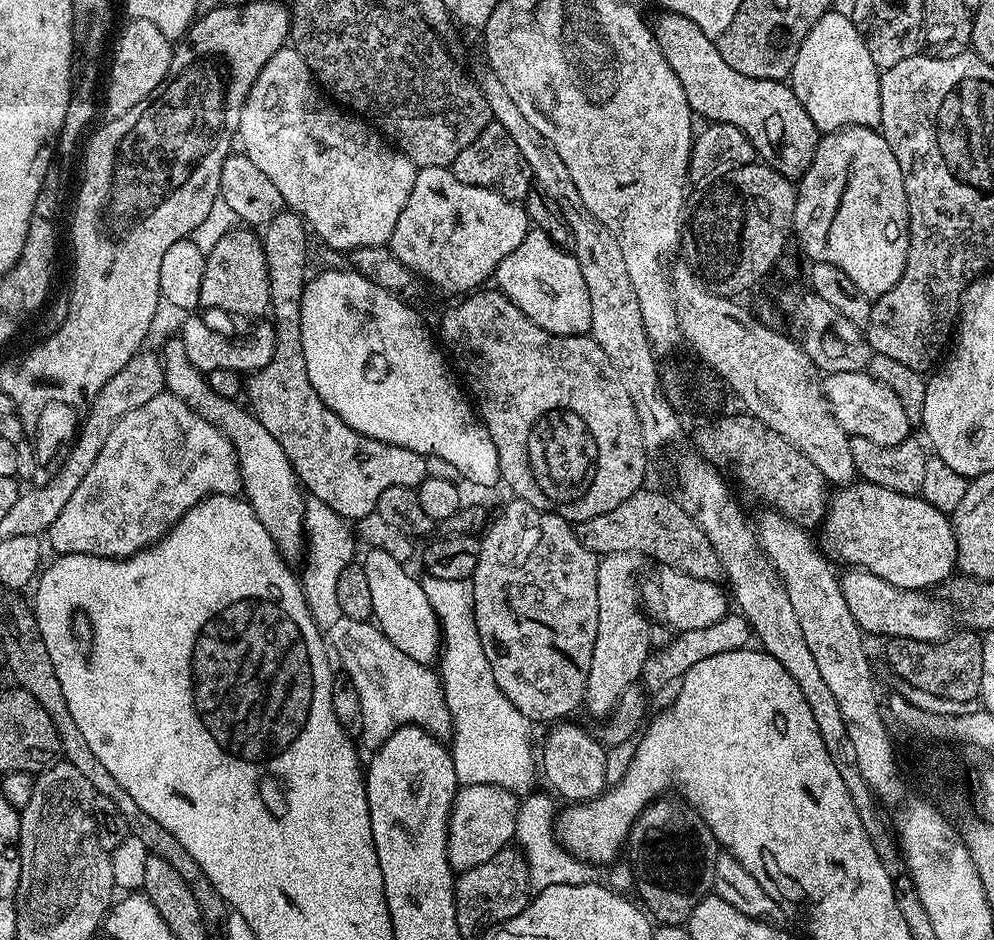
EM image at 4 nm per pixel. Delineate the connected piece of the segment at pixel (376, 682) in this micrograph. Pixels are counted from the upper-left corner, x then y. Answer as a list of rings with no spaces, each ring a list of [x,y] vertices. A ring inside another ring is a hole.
[[[359,620],[356,624],[356,681],[352,685],[362,702],[359,731],[364,732],[372,746],[379,746],[403,724],[417,723],[437,738],[449,735],[448,707],[444,705],[439,675],[429,665],[414,662],[414,658],[402,654],[390,638],[380,633],[375,623],[367,620]]]

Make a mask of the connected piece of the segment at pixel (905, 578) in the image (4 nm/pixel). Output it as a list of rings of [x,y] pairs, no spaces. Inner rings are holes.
[[[856,482],[849,486],[844,486],[839,489],[840,492],[831,497],[828,501],[828,510],[826,519],[823,521],[822,527],[819,529],[818,536],[819,543],[822,545],[823,551],[829,557],[837,556],[840,560],[845,560],[845,565],[862,568],[869,576],[874,576],[878,580],[885,580],[899,588],[911,588],[913,590],[932,590],[937,586],[943,585],[945,582],[953,579],[954,573],[957,571],[958,565],[956,563],[956,531],[952,528],[952,521],[949,513],[938,510],[934,506],[930,506],[930,502],[926,502],[919,495],[907,496],[906,494],[898,494],[894,490],[886,490],[877,484],[869,484],[867,482]]]

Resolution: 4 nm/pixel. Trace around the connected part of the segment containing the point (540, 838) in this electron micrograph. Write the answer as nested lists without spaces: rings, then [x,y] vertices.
[[[534,790],[523,797],[520,800],[518,818],[515,819],[514,840],[524,853],[529,887],[535,893],[554,885],[585,884],[593,877],[589,868],[591,865],[560,844],[555,830],[558,814],[556,809],[554,810],[553,797],[549,793],[546,794]]]

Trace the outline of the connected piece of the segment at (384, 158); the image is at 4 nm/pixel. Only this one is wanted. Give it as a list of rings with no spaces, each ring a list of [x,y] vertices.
[[[285,46],[280,48],[278,54],[274,54],[274,58],[270,58],[270,62],[266,62],[266,66],[262,66],[262,74],[258,74],[258,78],[254,82],[254,86],[250,90],[250,94],[246,98],[246,102],[242,106],[242,118],[240,119],[240,130],[238,133],[239,143],[244,143],[242,148],[243,155],[250,158],[250,162],[254,162],[254,166],[258,166],[258,170],[262,170],[262,174],[266,174],[266,178],[270,178],[270,182],[274,182],[274,186],[278,186],[278,194],[282,194],[285,205],[291,211],[297,212],[304,217],[305,225],[313,233],[320,235],[320,240],[324,244],[329,244],[332,248],[344,254],[351,253],[354,248],[362,248],[364,246],[384,246],[392,239],[392,231],[398,222],[398,214],[402,214],[402,210],[406,206],[406,202],[410,198],[410,190],[414,190],[414,178],[417,174],[416,165],[410,162],[410,158],[406,158],[406,154],[397,150],[381,133],[372,127],[371,123],[365,122],[363,119],[357,118],[352,114],[345,114],[325,93],[316,82],[310,66],[306,66],[306,62],[302,58],[302,54],[298,54],[295,46]]]

